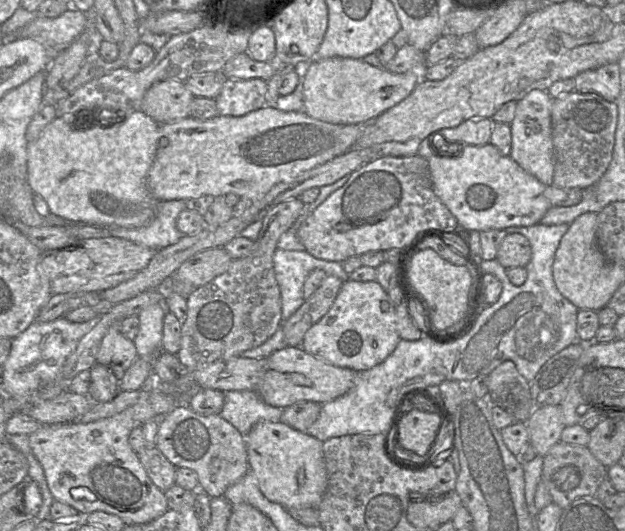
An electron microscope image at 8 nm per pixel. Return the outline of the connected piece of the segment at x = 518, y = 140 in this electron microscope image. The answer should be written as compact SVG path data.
M532 90L517 101L511 128L510 157L527 173L536 177L545 186L551 186L554 175L554 150L551 128L553 98L543 90Z

